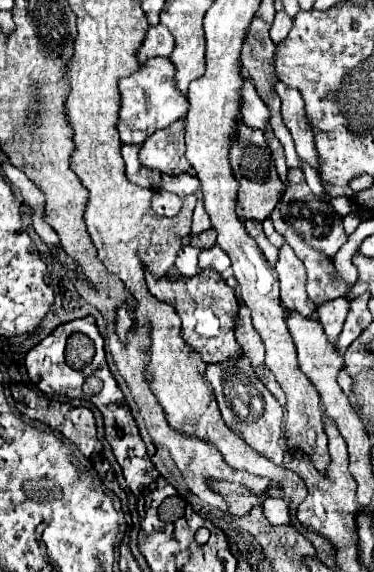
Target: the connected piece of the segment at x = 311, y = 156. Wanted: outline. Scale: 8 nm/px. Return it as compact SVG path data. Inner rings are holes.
M281 81L275 83L275 91L281 97L283 121L285 121L287 129L291 131L291 135L295 139L297 155L303 161L307 161L313 169L317 169L317 149L313 145L313 131L311 131L311 125L305 117L305 107L303 107L301 93L297 89L291 89L291 87L283 85Z

